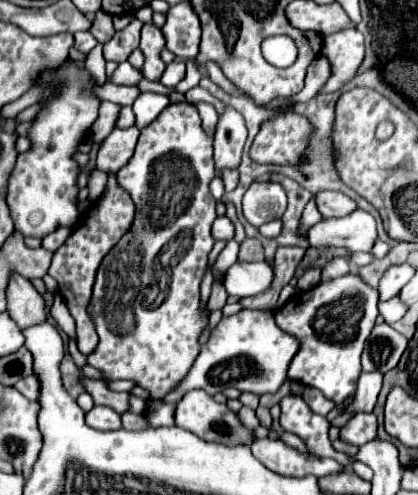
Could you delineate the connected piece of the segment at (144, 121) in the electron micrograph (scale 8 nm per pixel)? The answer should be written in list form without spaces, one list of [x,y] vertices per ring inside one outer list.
[[[140,93],[134,101],[132,109],[136,113],[136,127],[144,129],[148,123],[152,123],[164,107],[168,107],[168,97],[160,93]]]

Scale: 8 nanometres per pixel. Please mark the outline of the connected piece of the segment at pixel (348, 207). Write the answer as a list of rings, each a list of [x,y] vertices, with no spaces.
[[[320,191],[314,195],[314,199],[316,199],[318,211],[322,213],[324,219],[342,217],[342,215],[348,215],[350,211],[356,209],[356,203],[338,191]]]

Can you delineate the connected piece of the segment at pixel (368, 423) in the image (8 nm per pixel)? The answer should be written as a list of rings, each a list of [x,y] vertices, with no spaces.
[[[362,413],[354,415],[342,429],[340,429],[340,441],[348,445],[364,445],[370,439],[376,439],[376,415],[374,413]]]

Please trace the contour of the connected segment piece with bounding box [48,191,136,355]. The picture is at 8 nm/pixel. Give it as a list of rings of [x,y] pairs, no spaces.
[[[108,191],[106,197],[102,199],[100,205],[94,205],[82,219],[80,225],[72,231],[72,235],[66,239],[66,243],[54,253],[52,265],[50,265],[50,275],[58,281],[58,293],[64,297],[74,321],[76,321],[76,333],[78,333],[78,349],[88,355],[94,351],[98,343],[98,335],[94,331],[94,323],[90,315],[86,313],[90,295],[92,295],[92,285],[96,277],[96,269],[100,261],[108,255],[108,251],[122,239],[126,231],[130,231],[132,221],[134,221],[134,203],[126,191]]]

